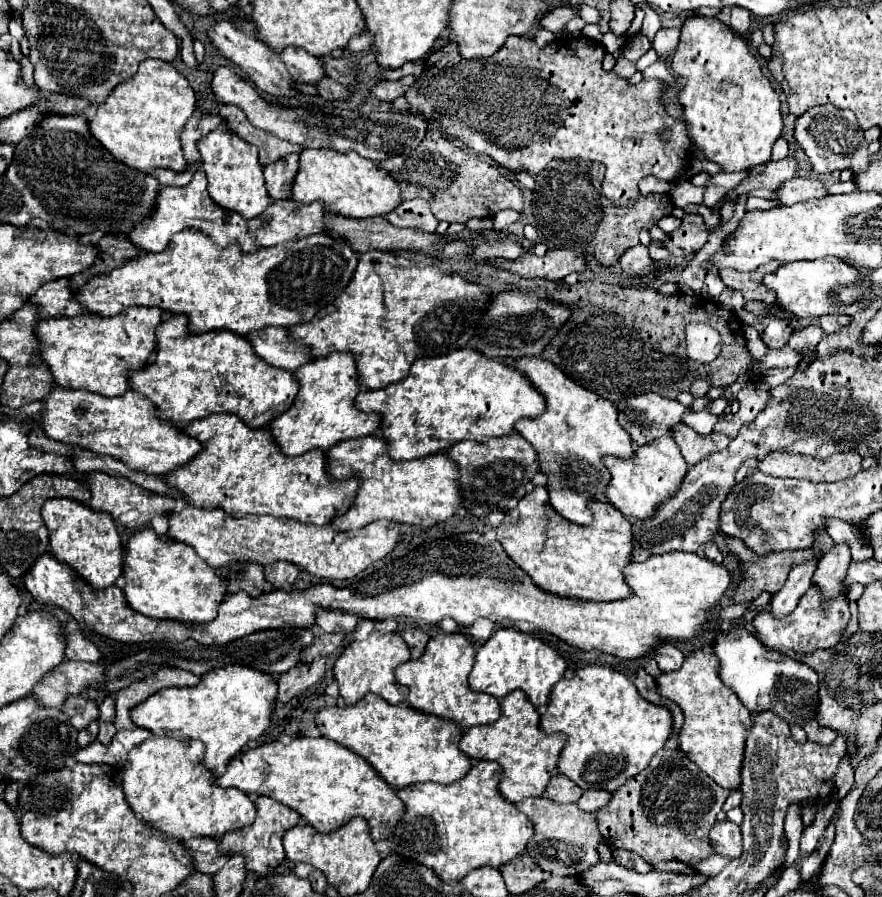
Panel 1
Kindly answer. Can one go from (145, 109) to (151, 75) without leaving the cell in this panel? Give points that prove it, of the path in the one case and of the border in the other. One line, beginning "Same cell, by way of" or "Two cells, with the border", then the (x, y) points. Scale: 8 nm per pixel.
Same cell, by way of (151, 93)

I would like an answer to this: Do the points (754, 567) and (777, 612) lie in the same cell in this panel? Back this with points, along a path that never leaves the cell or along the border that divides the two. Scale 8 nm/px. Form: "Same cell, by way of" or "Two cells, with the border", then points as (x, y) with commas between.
Two cells, with the border (772, 595), (779, 592), (781, 587), (784, 586), (792, 566), (797, 565), (797, 563), (807, 562), (809, 559), (818, 559)

